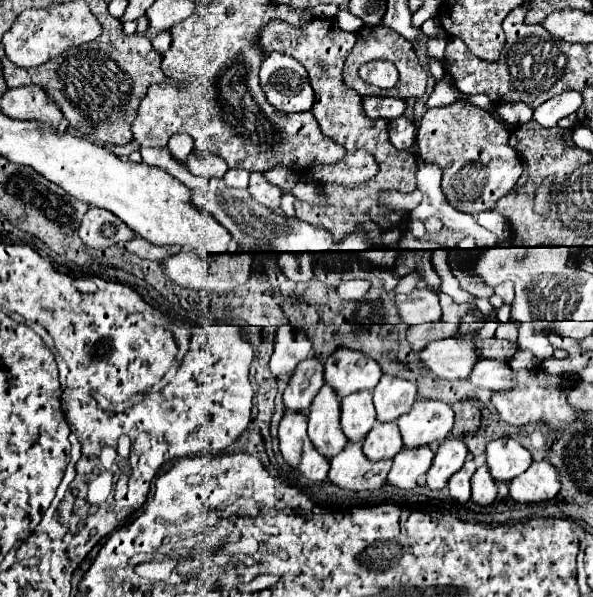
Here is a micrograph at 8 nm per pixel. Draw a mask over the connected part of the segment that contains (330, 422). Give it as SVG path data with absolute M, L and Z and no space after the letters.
M324 385L320 395L316 395L312 401L308 415L308 435L318 453L326 459L332 459L348 445L348 439L340 429L340 399L328 385Z

